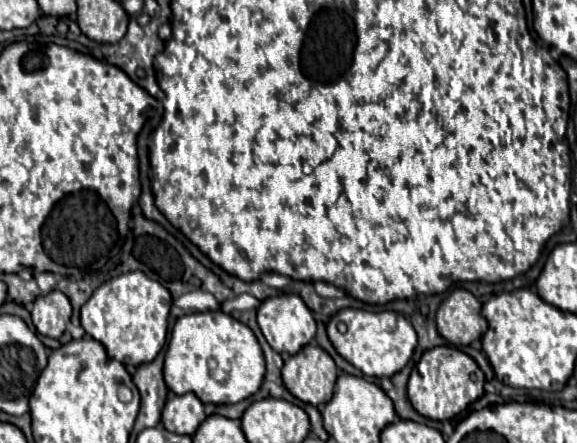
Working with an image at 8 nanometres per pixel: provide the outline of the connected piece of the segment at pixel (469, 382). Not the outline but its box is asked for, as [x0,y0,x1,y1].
[408,345,484,421]

